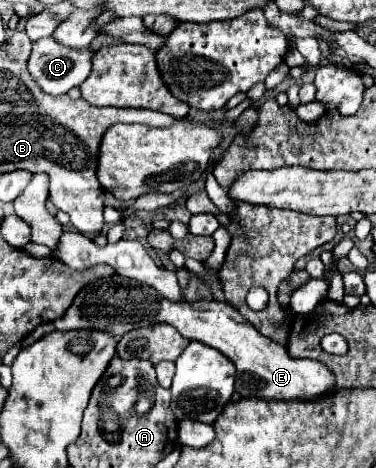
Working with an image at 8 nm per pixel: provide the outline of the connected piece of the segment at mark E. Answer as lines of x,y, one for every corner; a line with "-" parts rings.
107,277
97,279
85,285
71,307
63,317
55,319
55,329
83,329
83,327
99,327
101,331
111,331
115,337
123,337
127,331
135,327
147,327
157,323
173,325
183,337
199,339
209,347
215,347
227,355
237,367
235,391
241,397
257,397
257,399
319,399
321,395
333,393
337,389
335,375
327,371
325,363
317,359
293,359
287,355
287,349
277,341
261,335
241,313
229,305
219,301
195,301
195,303
167,303
155,289
135,283
123,277

